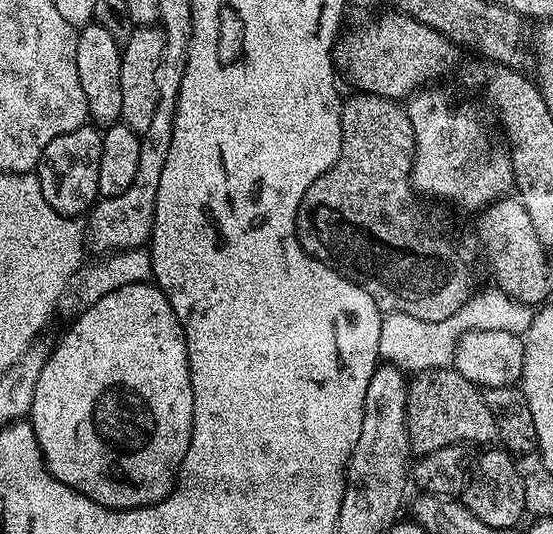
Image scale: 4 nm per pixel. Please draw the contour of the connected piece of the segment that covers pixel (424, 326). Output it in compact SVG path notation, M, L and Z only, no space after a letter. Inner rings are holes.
M489 288L475 293L448 320L429 322L416 320L416 316L403 314L386 314L382 319L379 359L383 363L397 366L403 372L421 372L423 370L440 370L449 367L454 361L458 341L469 330L487 330L488 332L512 332L525 335L532 324L535 311L510 298L503 290Z

